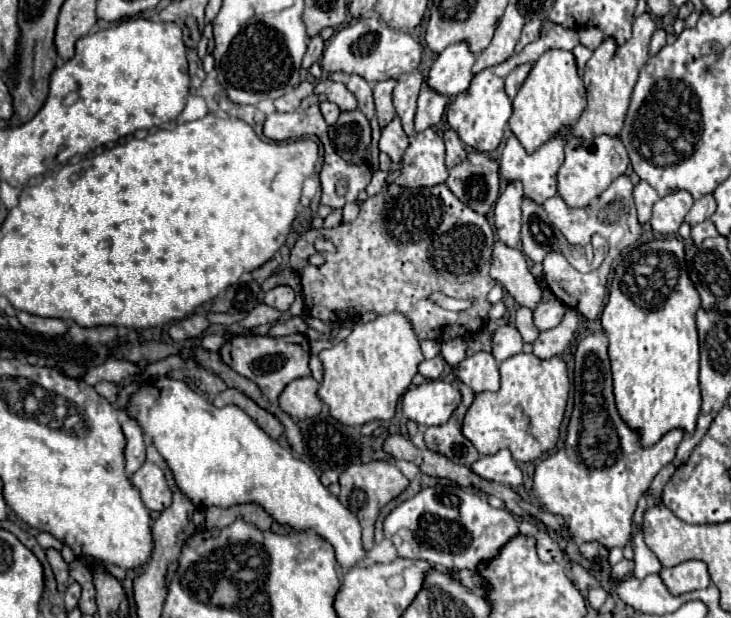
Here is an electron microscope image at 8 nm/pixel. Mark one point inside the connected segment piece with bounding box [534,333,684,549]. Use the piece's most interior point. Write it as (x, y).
(595, 480)

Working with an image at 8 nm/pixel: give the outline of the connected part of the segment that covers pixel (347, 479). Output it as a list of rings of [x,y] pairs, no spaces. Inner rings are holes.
[[[372,461],[366,465],[350,465],[342,475],[340,475],[340,503],[344,503],[344,507],[348,507],[356,519],[362,525],[362,543],[364,543],[364,551],[370,551],[374,547],[374,523],[378,519],[380,509],[390,503],[392,499],[396,499],[404,489],[408,487],[408,479],[400,473],[400,469],[392,463],[384,463],[384,461]]]

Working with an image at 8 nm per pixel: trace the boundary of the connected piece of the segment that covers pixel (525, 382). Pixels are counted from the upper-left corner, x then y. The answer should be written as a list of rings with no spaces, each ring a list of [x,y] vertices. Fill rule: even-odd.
[[[518,353],[518,355],[512,355],[500,363],[500,377],[502,377],[502,385],[498,391],[494,391],[494,393],[484,391],[484,393],[476,395],[472,407],[468,409],[468,413],[464,417],[462,433],[466,439],[470,439],[474,443],[474,447],[482,455],[494,455],[500,449],[510,449],[512,457],[518,463],[534,461],[542,453],[550,451],[558,441],[558,429],[560,429],[560,423],[564,417],[568,389],[570,389],[566,361],[558,355],[552,359],[536,359],[534,353],[530,353],[530,355]]]

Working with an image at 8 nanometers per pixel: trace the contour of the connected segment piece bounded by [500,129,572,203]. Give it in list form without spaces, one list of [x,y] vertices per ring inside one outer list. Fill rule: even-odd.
[[[568,129],[556,133],[554,137],[550,137],[540,149],[536,149],[534,153],[526,153],[526,149],[518,143],[518,139],[514,135],[510,135],[506,139],[506,145],[504,145],[504,151],[502,151],[502,157],[500,157],[500,175],[506,179],[506,181],[522,181],[524,185],[524,195],[536,203],[544,203],[546,199],[554,197],[556,195],[556,175],[558,175],[558,169],[564,161],[564,145],[566,141],[572,137],[572,133]]]

